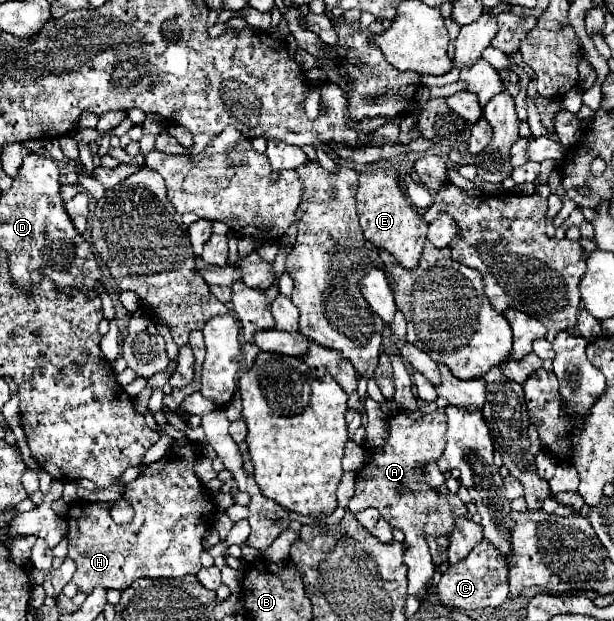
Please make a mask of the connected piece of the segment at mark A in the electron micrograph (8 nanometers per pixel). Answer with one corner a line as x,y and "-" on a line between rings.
435,411
425,415
421,421
409,419
405,413
397,413
389,421
391,435
389,441
375,453
369,455
369,463
357,473
357,489
347,509
351,513
373,507
387,519
387,523
405,533
405,545
409,547
405,553
405,563
409,567
409,595
417,597
421,605
427,603
427,583
435,573
435,563
431,559
429,547
425,543
425,535
429,533
451,533
455,527
455,517
467,515
467,507
461,503
457,495
439,495
433,487
423,481
423,471
429,461
439,459
445,449
445,431
447,431
447,415
443,411

